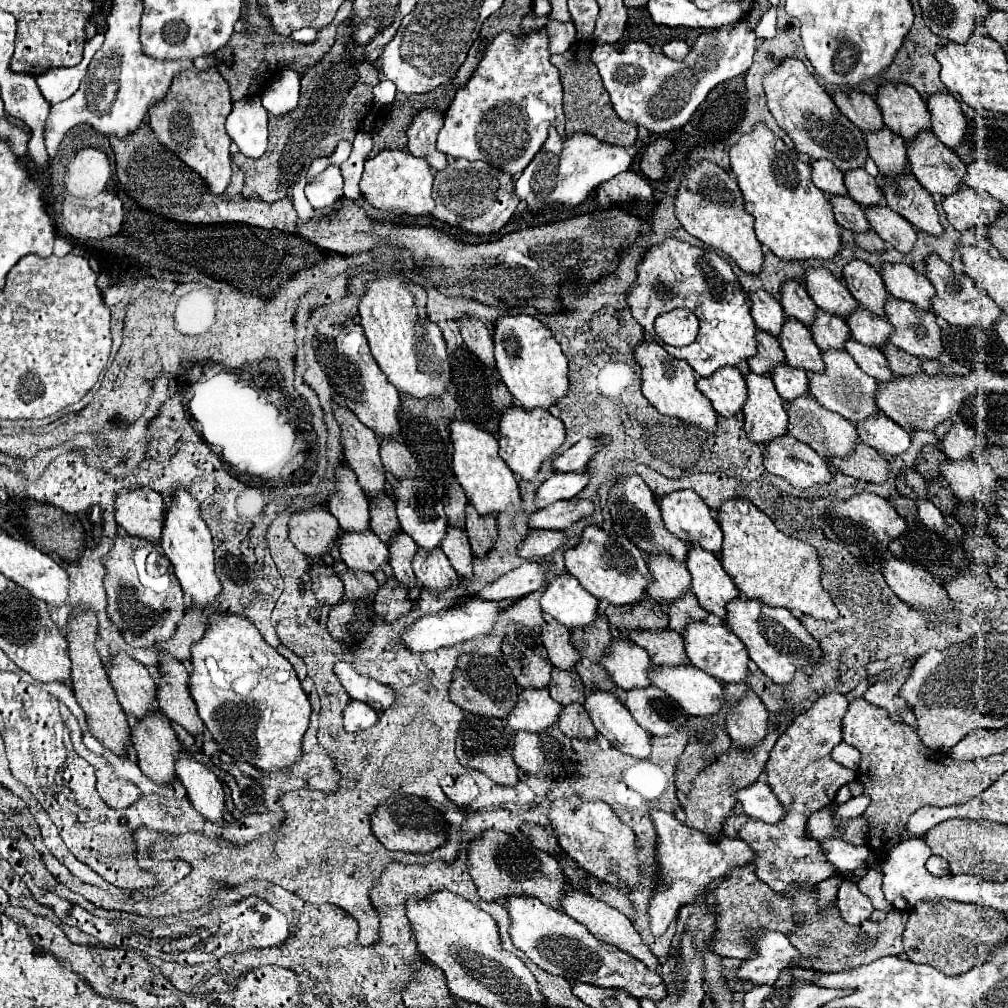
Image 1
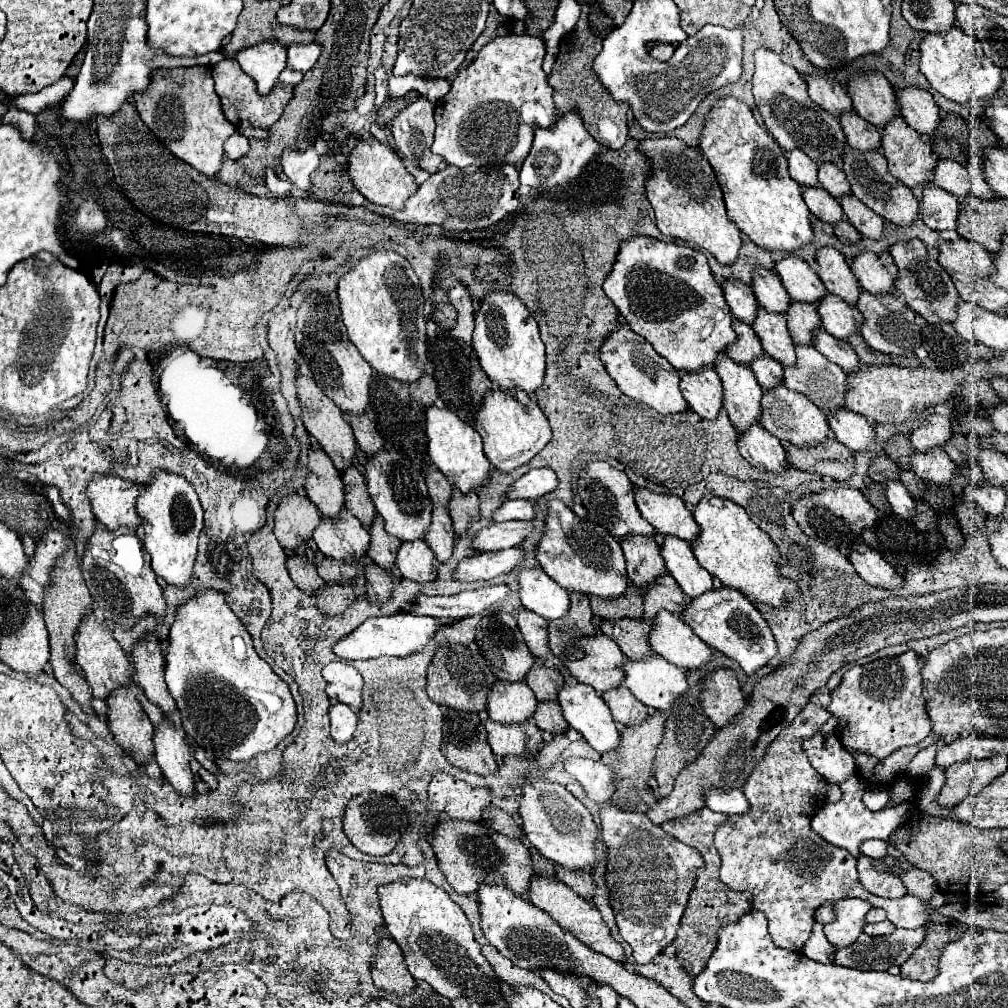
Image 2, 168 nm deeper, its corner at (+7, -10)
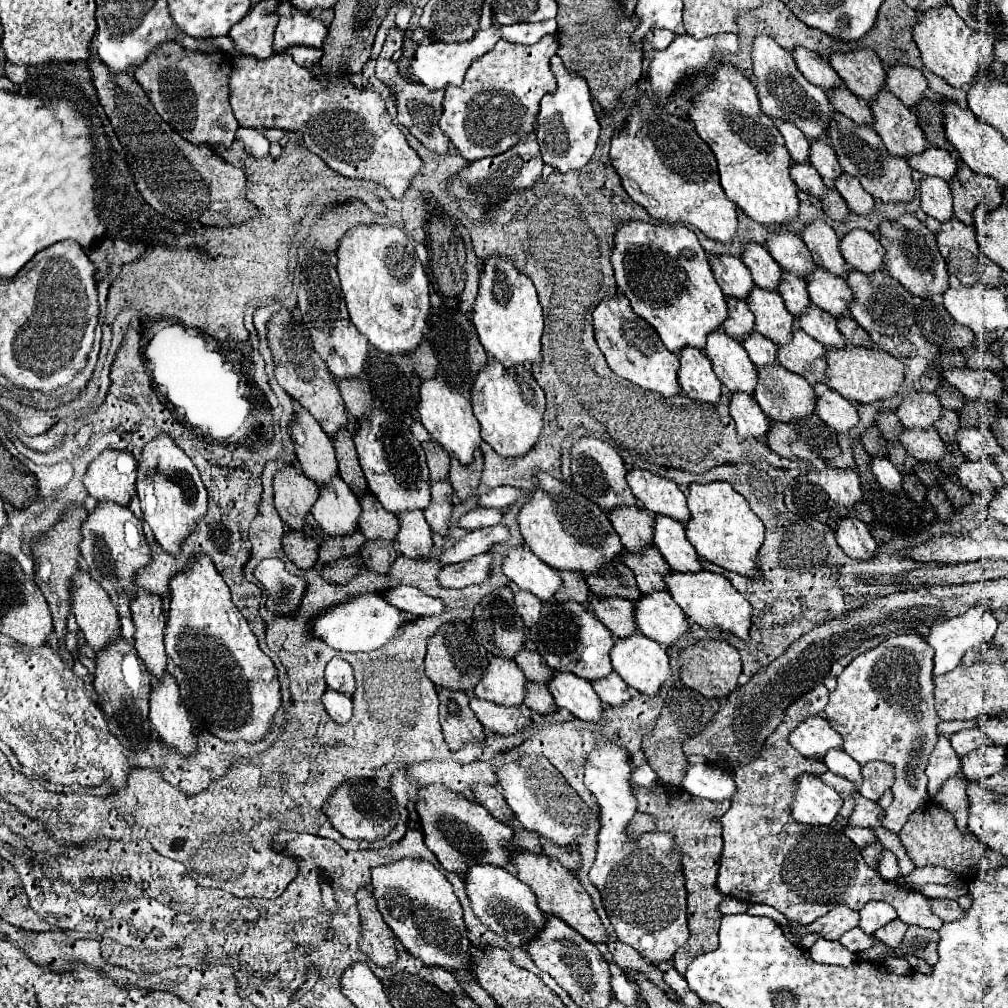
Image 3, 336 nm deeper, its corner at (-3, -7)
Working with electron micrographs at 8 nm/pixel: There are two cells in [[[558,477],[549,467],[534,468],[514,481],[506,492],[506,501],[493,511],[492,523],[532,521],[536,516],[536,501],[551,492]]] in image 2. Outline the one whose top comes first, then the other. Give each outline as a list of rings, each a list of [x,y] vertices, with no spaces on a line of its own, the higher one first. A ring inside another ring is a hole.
[[[549,467],[534,468],[514,481],[506,492],[506,500],[538,501],[551,492],[558,483],[558,477]]]
[[[506,500],[493,511],[492,523],[506,521],[532,521],[536,516],[536,501]]]

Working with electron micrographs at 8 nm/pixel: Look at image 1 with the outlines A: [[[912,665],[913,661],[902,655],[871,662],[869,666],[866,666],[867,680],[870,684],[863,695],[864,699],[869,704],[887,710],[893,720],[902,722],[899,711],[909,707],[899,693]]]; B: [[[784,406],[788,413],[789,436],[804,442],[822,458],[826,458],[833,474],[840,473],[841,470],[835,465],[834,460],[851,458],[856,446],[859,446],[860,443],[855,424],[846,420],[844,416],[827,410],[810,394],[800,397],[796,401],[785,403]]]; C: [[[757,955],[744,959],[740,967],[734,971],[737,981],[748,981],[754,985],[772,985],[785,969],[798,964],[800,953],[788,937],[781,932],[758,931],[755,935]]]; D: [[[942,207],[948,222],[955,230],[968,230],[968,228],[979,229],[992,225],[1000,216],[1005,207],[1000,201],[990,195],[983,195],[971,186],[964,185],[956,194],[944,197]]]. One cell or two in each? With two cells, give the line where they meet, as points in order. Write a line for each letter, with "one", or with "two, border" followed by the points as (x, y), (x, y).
A: one
B: one
C: one
D: one

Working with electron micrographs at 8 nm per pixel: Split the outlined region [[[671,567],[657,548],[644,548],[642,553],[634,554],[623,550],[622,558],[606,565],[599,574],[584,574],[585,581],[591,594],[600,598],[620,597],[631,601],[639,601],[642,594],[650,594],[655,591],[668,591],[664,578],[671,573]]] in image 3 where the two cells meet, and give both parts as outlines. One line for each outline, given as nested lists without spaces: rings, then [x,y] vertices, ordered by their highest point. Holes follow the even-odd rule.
[[[644,548],[639,554],[623,550],[621,560],[635,575],[637,588],[641,594],[668,591],[664,578],[672,570],[657,548]]]
[[[621,559],[606,565],[599,574],[584,574],[584,576],[591,594],[597,597],[620,597],[634,603],[642,596],[637,588],[635,575]]]

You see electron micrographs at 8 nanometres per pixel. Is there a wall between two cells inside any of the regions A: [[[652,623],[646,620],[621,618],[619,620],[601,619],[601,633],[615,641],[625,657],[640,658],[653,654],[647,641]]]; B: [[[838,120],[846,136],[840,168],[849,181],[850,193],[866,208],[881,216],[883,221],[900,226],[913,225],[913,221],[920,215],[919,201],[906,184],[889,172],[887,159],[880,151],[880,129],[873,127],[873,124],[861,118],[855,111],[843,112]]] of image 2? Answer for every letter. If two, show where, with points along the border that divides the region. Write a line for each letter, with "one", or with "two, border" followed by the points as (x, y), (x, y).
A: one
B: two, border (846, 143), (862, 150), (879, 149)

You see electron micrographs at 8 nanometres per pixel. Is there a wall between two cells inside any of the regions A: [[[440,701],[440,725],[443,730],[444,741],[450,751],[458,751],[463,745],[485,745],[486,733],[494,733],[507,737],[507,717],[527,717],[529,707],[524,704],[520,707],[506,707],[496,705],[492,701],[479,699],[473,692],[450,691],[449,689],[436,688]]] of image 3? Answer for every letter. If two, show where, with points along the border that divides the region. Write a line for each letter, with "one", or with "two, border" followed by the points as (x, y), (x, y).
A: two, border (470, 693), (469, 706), (487, 732)

